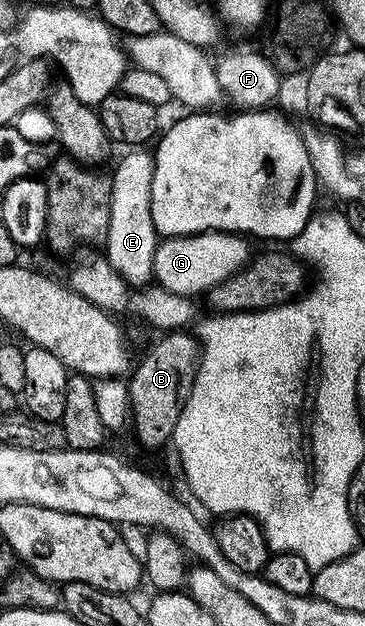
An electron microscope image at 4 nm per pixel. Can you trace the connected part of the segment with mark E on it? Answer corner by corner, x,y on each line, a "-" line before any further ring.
133,148
117,166
117,171
112,171
113,195
111,196
111,228
107,228
107,240
103,247
104,257
123,276
123,280
134,288
140,288
153,278
153,261
155,248
159,235
155,224
151,220
151,176
153,175
153,156
148,149

